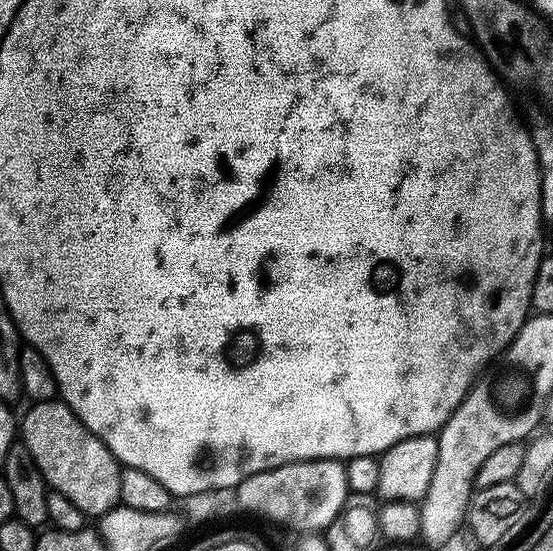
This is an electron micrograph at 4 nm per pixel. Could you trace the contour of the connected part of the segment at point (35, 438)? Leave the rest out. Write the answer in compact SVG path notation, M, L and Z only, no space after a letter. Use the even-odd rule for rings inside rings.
M53 399L51 401L37 401L31 406L32 410L25 415L24 421L19 422L18 433L22 438L22 443L30 451L30 455L34 459L34 463L38 467L38 471L42 476L44 476L44 484L48 486L49 490L53 493L61 493L66 495L66 499L70 499L70 503L74 503L74 507L78 507L86 514L89 518L99 519L104 516L105 513L108 513L110 510L117 508L118 502L120 500L120 470L122 468L119 461L116 460L116 456L109 451L107 445L103 445L101 441L95 437L90 430L88 430L79 419L76 417L76 413L70 406L65 405L63 400Z

